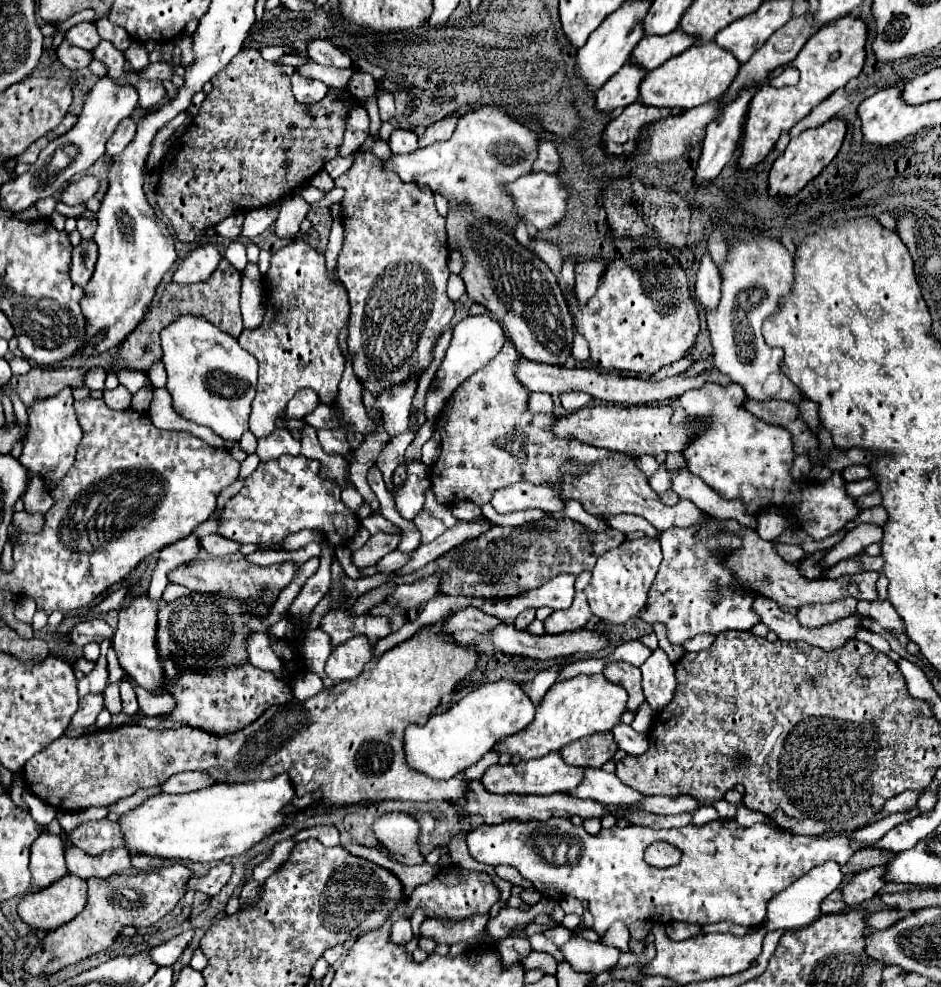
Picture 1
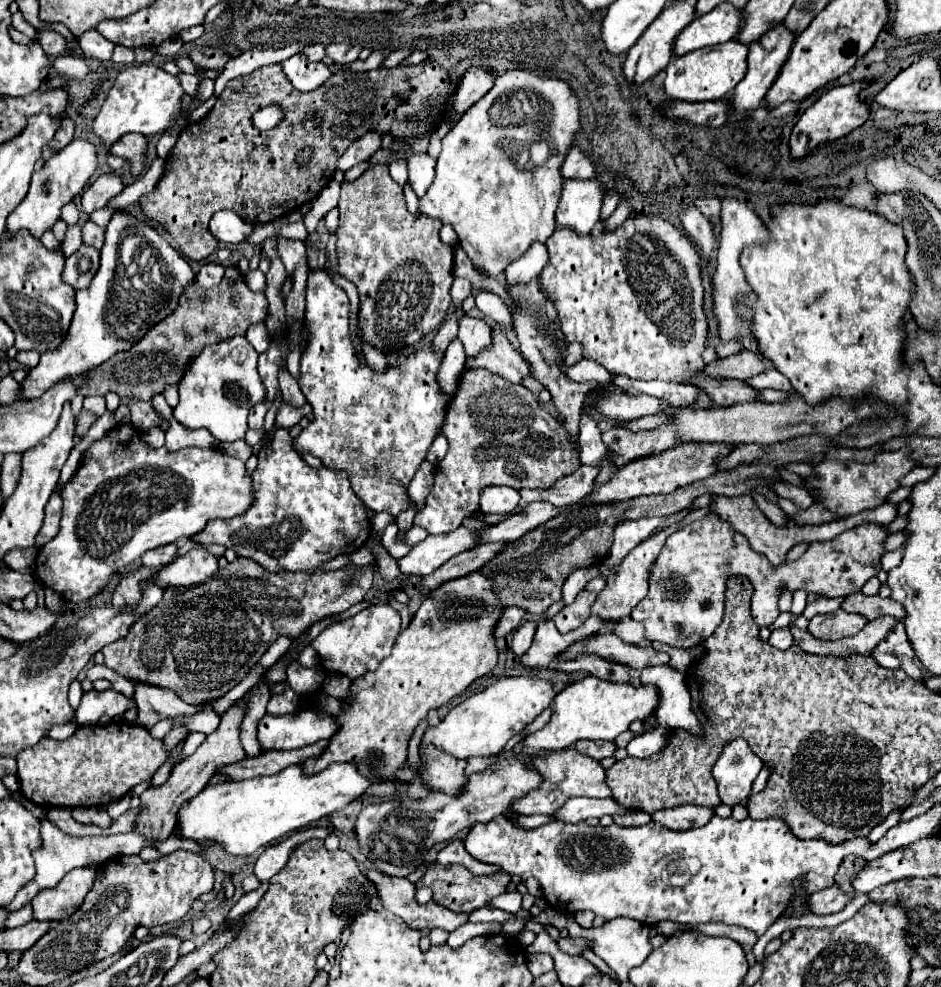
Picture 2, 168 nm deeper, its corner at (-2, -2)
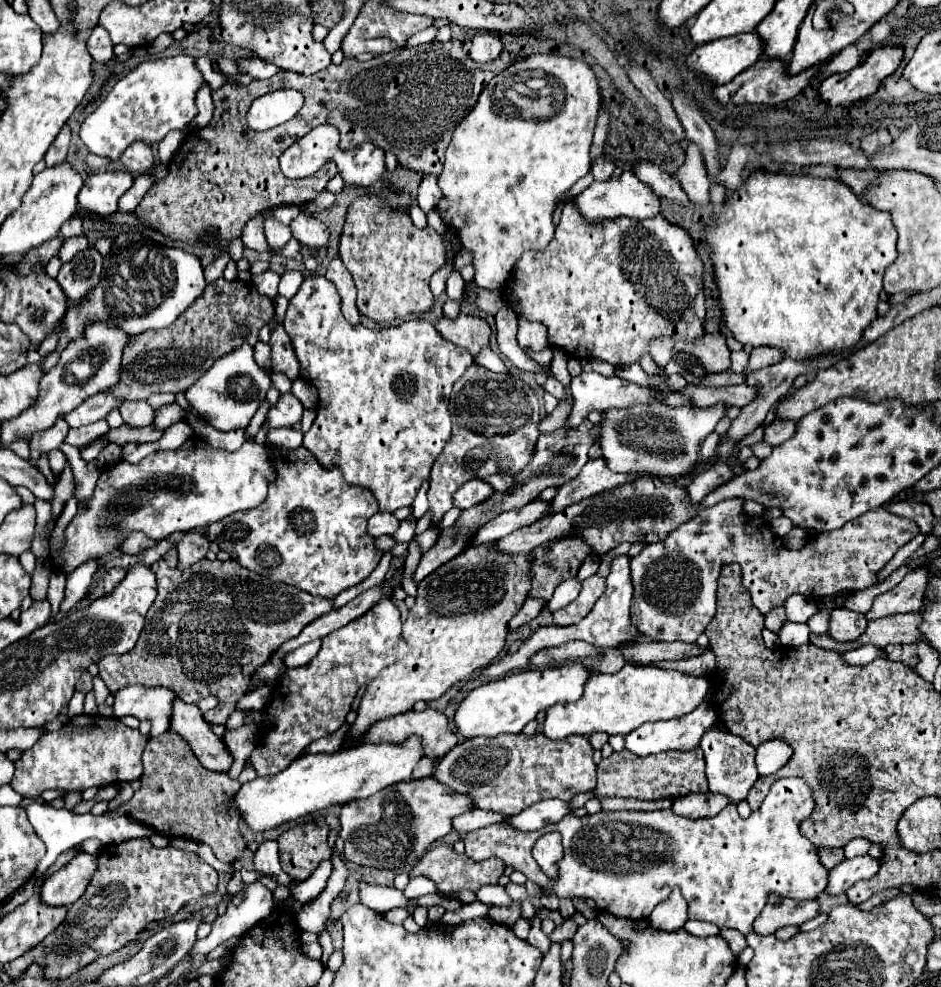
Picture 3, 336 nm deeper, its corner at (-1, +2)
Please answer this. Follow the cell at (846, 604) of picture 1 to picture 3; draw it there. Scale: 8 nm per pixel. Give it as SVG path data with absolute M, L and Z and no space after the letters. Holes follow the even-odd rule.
M835 608L829 618L829 636L837 642L849 642L859 638L867 628L867 618L861 612L849 608Z

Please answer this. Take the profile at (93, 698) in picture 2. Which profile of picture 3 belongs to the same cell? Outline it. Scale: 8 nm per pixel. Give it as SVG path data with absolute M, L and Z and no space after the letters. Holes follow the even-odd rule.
M139 684L121 688L121 692L113 692L113 716L121 718L131 714L139 720L151 720L151 736L161 736L169 728L171 702L175 696L169 688L145 688Z

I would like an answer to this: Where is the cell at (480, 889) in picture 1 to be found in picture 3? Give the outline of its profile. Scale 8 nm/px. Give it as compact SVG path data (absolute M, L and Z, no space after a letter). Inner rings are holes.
M437 846L437 848L431 848L417 862L417 866L409 872L409 876L411 878L425 876L425 878L433 880L441 892L459 892L459 890L477 892L479 888L483 888L487 884L497 884L499 878L503 876L503 872L505 872L505 864L501 864L501 860L489 858L483 862L475 862L475 860L469 860L465 854L457 854L451 846Z

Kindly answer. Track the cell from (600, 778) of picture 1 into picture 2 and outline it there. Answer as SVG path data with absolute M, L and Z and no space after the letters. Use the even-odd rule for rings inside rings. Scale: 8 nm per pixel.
M576 748L562 750L544 750L530 760L530 768L534 768L542 776L542 784L536 790L530 790L526 796L510 802L510 812L530 816L530 814L552 814L562 806L568 798L588 796L588 798L608 798L610 788L604 782L604 768L598 760L580 754Z

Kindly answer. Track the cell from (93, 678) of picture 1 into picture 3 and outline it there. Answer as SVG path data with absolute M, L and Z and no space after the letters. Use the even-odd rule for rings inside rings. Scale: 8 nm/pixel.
M75 692L73 694L73 698L69 700L69 716L83 714L83 700L85 700L85 692Z

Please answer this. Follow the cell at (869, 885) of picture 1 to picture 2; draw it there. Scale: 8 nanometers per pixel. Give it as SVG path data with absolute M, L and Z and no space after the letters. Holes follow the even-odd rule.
M834 884L830 888L824 888L822 892L814 892L806 900L806 908L812 914L834 914L840 912L848 904L848 896L840 892L840 888Z

